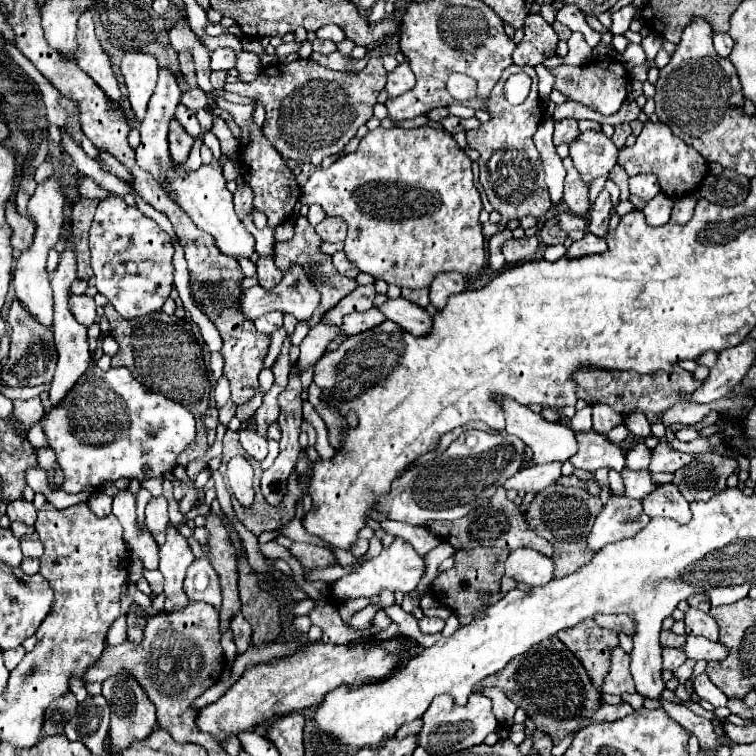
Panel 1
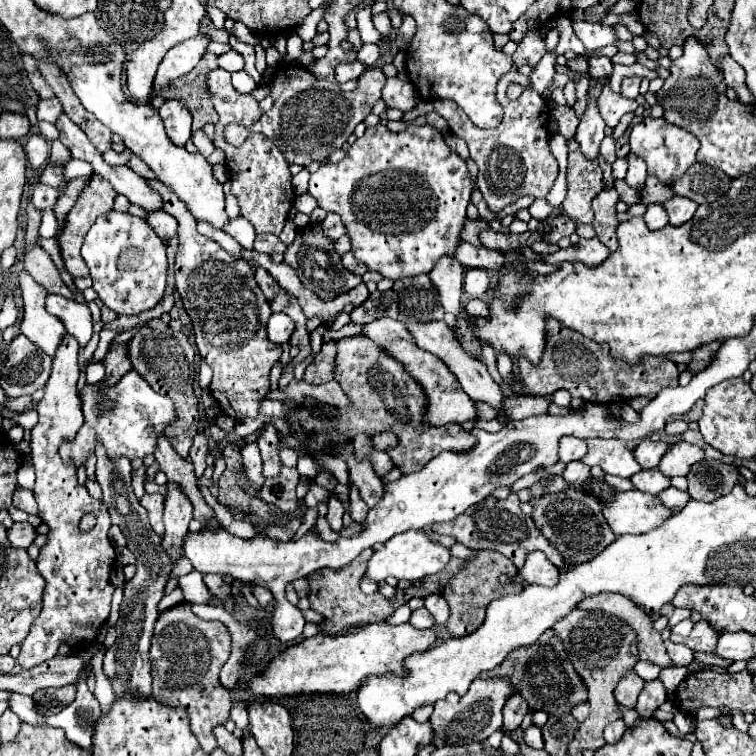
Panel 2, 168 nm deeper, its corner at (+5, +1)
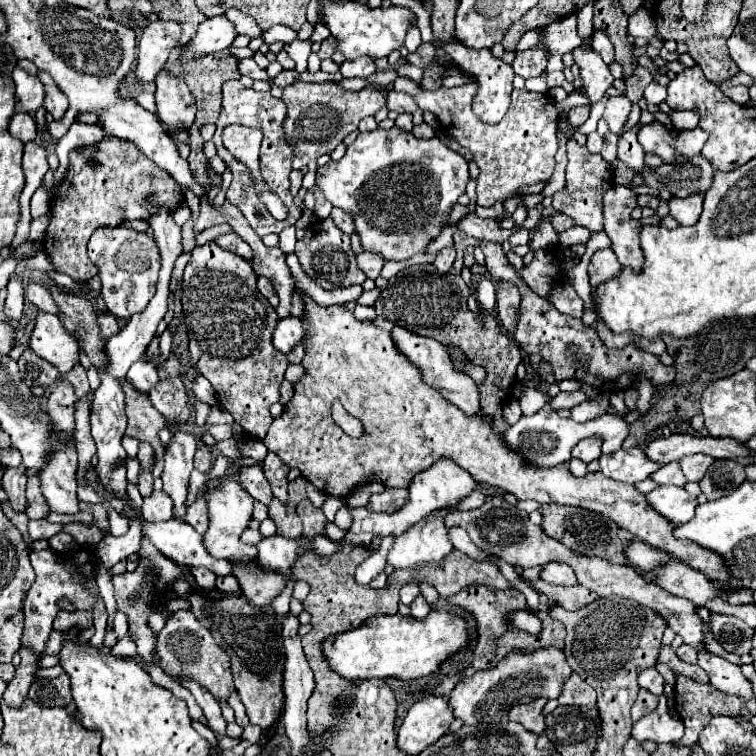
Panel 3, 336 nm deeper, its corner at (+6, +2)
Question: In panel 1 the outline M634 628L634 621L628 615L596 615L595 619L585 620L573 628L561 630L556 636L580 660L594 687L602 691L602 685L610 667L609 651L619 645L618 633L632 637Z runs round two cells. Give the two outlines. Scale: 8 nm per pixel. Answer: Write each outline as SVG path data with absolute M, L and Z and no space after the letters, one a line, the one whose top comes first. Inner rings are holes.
M596 615L594 620L603 628L624 633L630 637L635 628L634 621L628 615Z
M589 619L573 628L561 630L556 636L580 660L594 687L602 691L610 667L609 651L619 645L618 633L599 626L594 619Z

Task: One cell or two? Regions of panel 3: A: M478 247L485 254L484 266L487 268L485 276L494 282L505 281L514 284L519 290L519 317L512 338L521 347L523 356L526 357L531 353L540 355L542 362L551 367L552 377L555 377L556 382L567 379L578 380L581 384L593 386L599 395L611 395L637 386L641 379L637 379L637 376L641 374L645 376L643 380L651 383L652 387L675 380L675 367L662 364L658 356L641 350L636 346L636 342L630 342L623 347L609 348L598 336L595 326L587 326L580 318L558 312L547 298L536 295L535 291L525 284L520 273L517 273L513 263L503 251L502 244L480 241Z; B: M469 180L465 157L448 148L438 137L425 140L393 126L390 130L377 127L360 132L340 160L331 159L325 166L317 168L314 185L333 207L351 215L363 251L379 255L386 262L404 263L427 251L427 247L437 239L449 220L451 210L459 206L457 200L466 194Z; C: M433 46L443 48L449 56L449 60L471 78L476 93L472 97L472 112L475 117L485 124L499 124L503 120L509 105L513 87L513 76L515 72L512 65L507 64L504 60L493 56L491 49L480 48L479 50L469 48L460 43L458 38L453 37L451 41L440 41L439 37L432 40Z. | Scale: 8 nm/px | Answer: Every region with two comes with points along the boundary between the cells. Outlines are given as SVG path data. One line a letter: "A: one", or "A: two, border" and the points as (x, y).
A: one
B: one
C: one

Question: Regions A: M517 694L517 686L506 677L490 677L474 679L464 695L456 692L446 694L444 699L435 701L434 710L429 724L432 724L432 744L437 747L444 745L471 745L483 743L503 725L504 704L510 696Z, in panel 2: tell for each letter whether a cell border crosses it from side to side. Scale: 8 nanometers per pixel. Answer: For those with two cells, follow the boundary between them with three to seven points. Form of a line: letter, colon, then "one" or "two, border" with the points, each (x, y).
A: one

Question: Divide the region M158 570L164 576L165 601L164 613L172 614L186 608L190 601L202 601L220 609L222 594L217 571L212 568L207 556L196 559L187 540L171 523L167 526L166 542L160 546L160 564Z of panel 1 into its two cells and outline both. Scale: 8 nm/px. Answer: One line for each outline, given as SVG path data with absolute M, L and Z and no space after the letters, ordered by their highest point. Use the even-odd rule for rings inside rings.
M171 523L167 526L166 542L160 546L158 570L164 576L164 613L172 614L186 608L190 598L183 589L186 572L194 562L195 556L187 540Z
M207 556L195 559L186 572L183 584L190 601L202 601L220 609L222 594L217 571L212 568Z

